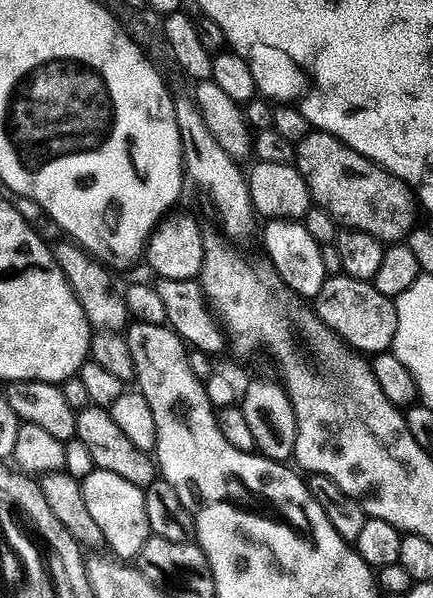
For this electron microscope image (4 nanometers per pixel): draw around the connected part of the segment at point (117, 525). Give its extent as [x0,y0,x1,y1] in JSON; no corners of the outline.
[80,468,151,562]

